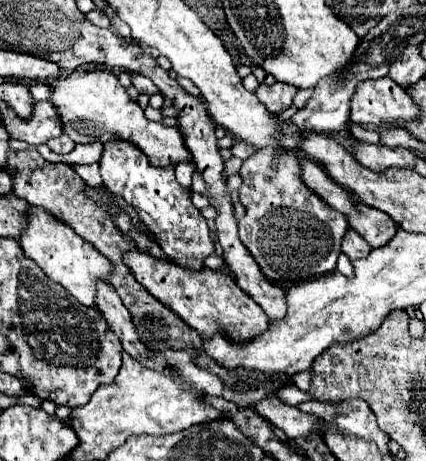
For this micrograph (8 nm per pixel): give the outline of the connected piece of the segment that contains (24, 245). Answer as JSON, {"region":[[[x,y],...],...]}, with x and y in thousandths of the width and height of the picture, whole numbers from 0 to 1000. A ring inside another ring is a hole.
{"region":[[[77,449],[68,492],[54,501],[49,514],[49,540],[54,549],[77,562],[96,588],[129,614],[148,618],[185,657],[200,666],[223,666],[223,636],[228,636],[228,610],[256,610],[256,592],[265,588],[261,566],[246,553],[232,553],[214,527],[176,510],[167,492],[148,488],[143,479],[124,475],[110,458]]]}

